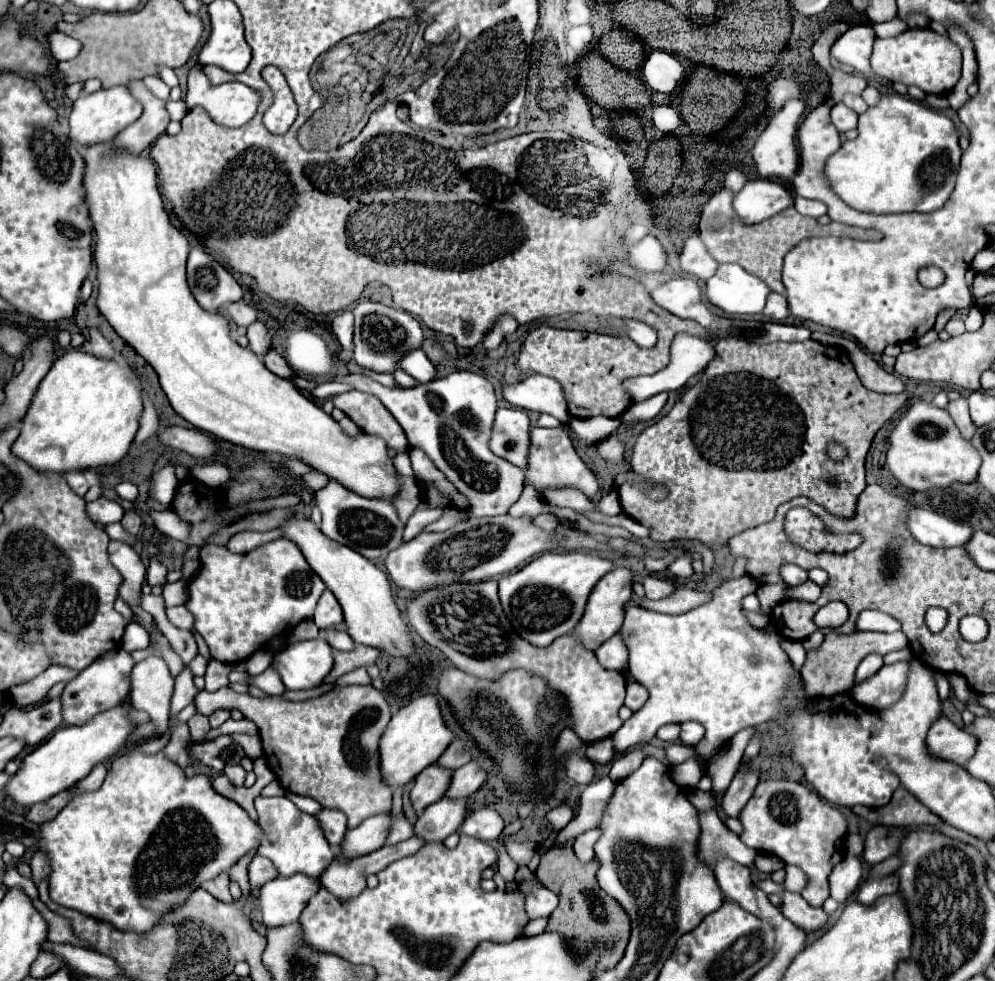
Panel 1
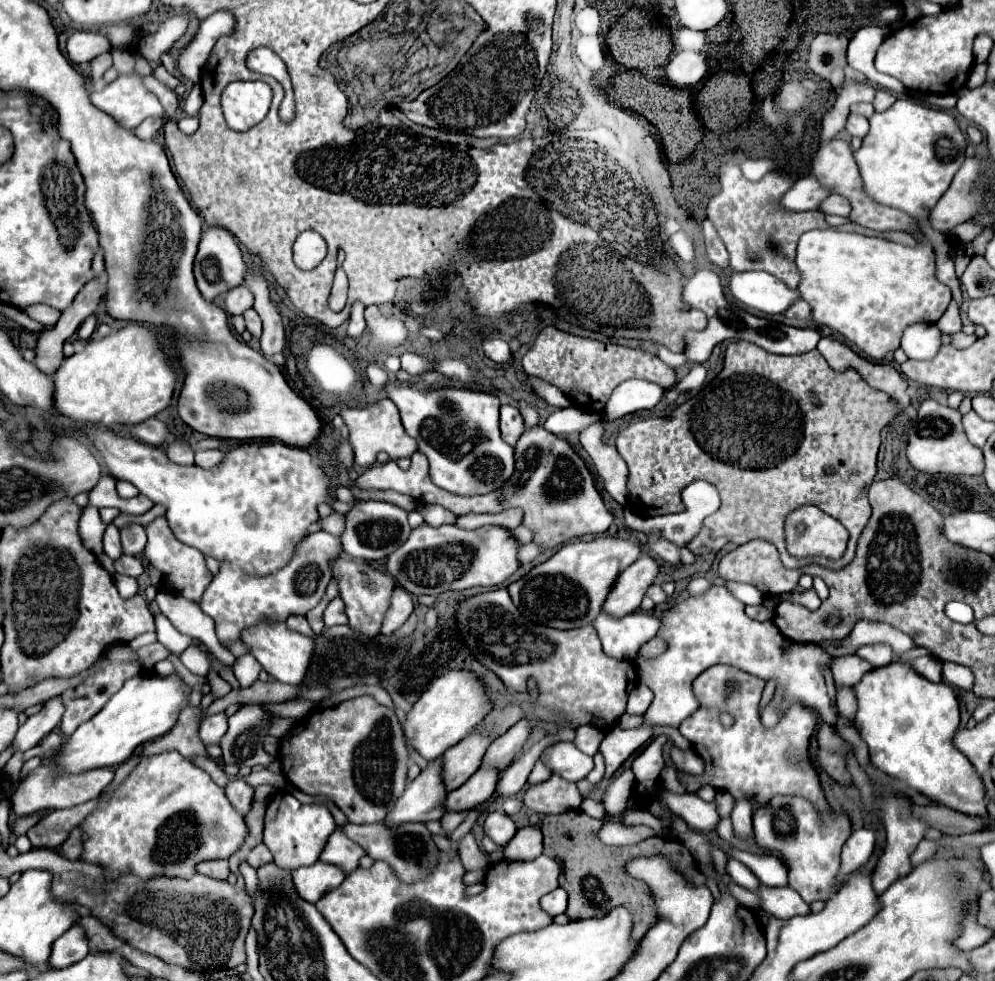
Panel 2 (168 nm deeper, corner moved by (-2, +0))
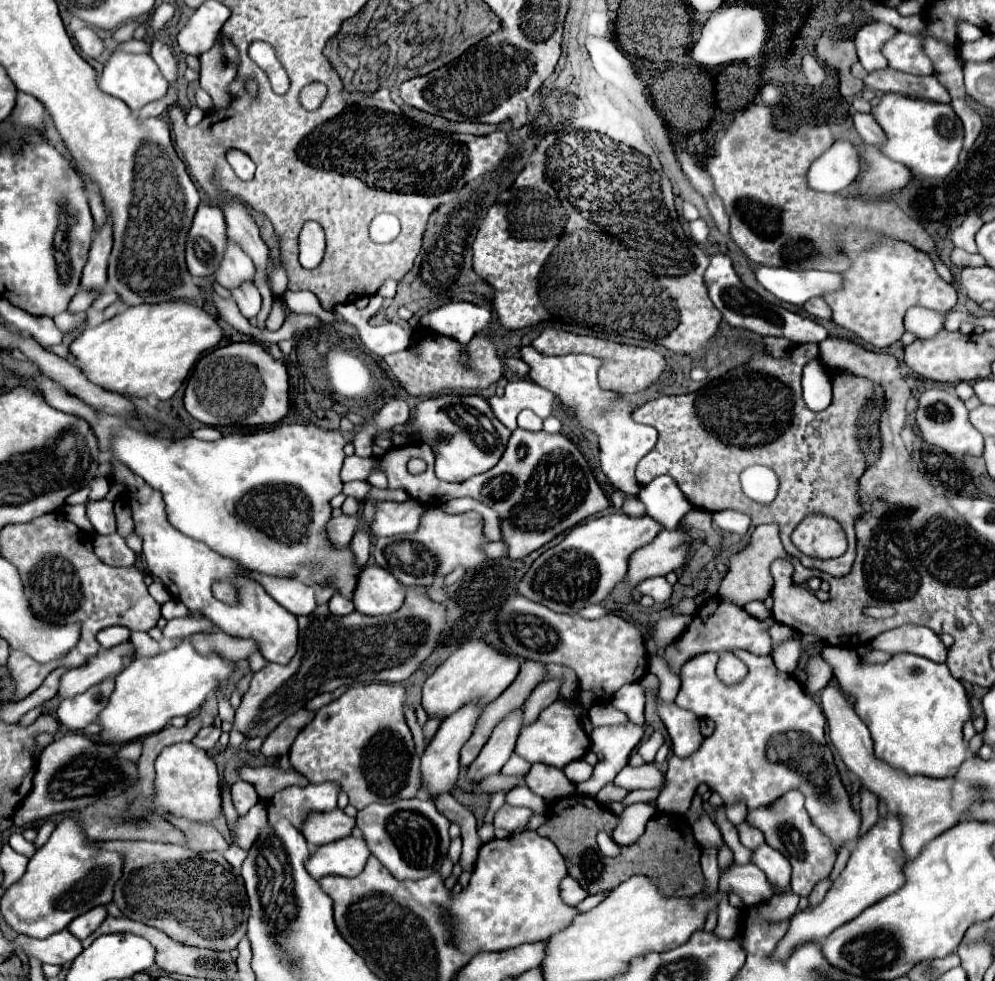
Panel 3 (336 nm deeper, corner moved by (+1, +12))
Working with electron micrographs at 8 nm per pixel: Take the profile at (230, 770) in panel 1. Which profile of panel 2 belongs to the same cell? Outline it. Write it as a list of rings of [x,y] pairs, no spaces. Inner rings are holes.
[[[234,781],[226,787],[226,797],[230,799],[232,807],[236,807],[236,811],[240,811],[242,815],[246,815],[252,807],[252,797],[254,797],[254,789],[244,783],[244,781]]]

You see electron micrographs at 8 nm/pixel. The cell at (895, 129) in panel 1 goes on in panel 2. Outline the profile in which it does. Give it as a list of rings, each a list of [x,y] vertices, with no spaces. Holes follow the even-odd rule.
[[[898,99],[890,109],[872,115],[870,133],[864,137],[862,147],[854,151],[866,193],[878,203],[900,209],[920,221],[920,227],[936,253],[936,277],[952,289],[952,297],[958,303],[962,303],[962,293],[960,281],[954,273],[954,245],[930,227],[928,215],[964,163],[964,149],[966,139],[950,113],[930,109],[910,99]]]

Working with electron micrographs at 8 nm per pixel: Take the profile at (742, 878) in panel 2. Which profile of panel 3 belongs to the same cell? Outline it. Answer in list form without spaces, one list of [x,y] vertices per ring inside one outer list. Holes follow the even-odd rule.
[[[703,813],[703,817],[693,825],[693,833],[695,833],[695,839],[701,847],[721,849],[721,845],[723,845],[723,837],[707,813]]]

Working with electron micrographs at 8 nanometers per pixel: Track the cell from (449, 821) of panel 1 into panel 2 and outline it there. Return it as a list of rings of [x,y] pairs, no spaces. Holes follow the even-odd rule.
[[[480,767],[462,787],[448,793],[448,811],[470,811],[474,805],[490,799],[498,785],[498,775],[500,769],[496,767]]]

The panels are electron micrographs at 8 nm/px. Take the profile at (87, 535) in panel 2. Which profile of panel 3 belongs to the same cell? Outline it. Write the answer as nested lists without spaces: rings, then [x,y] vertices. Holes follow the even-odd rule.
[[[81,503],[81,505],[65,505],[65,507],[63,507],[63,513],[67,515],[67,519],[69,519],[71,523],[75,523],[77,527],[81,527],[85,533],[93,535],[93,525],[91,525],[89,519],[87,519],[85,503]]]

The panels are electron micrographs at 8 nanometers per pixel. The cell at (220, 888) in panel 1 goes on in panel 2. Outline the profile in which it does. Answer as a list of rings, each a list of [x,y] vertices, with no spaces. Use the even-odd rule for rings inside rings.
[[[212,859],[212,861],[202,861],[196,865],[196,871],[214,879],[226,879],[230,869],[228,869],[228,861],[226,859]]]

